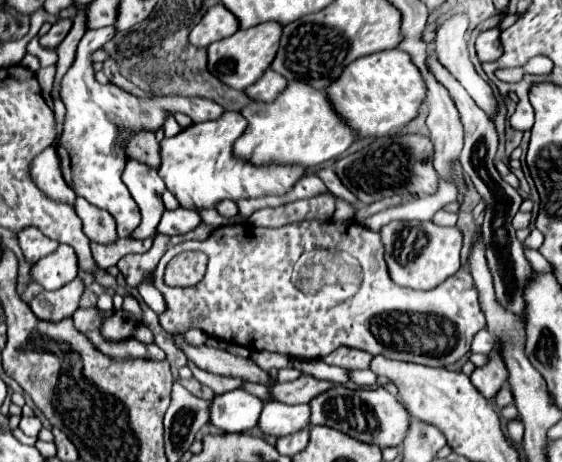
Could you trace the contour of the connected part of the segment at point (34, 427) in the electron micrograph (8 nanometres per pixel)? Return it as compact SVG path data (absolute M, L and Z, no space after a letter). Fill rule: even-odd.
M22 416L19 428L28 436L37 437L40 430L42 429L41 421L35 417Z

